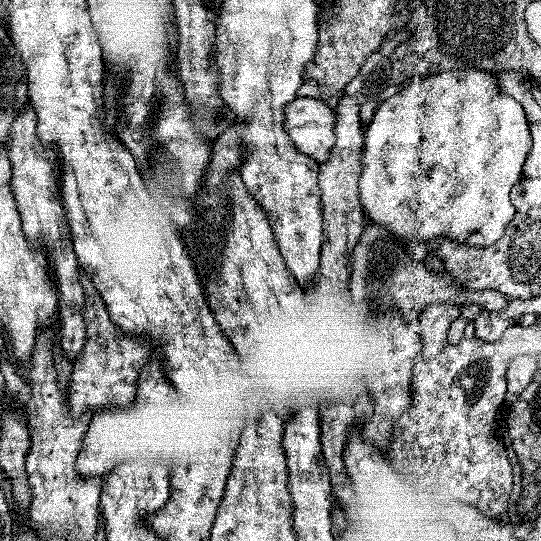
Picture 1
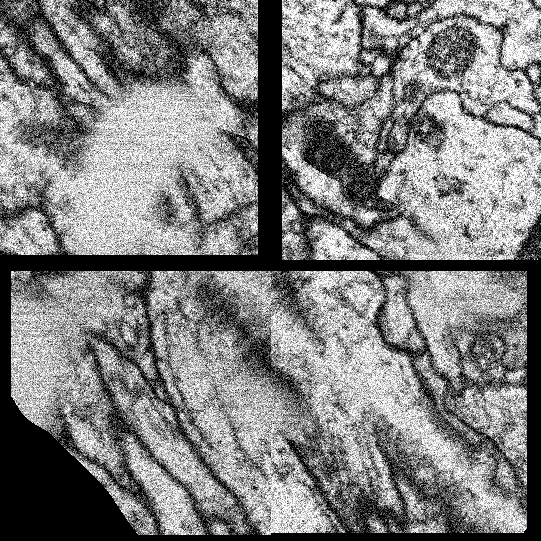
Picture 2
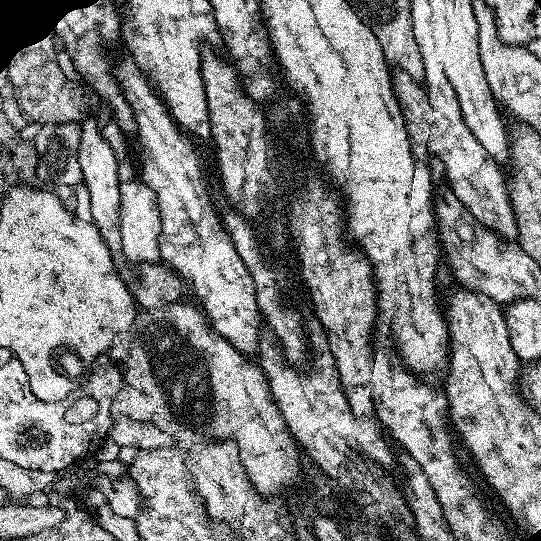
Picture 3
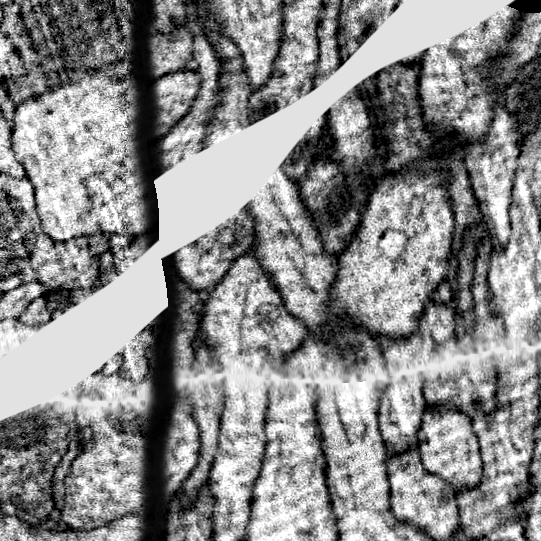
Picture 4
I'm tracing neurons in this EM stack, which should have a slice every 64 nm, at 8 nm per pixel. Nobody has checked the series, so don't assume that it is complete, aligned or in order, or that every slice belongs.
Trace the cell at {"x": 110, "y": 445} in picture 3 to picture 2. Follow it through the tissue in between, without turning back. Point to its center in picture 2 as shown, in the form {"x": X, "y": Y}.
{"x": 381, "y": 65}

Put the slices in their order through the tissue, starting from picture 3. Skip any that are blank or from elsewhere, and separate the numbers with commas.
3, 2, 1, 4

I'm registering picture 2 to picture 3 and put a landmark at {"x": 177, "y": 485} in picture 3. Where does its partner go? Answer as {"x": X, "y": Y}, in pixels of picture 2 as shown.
{"x": 316, "y": 46}

